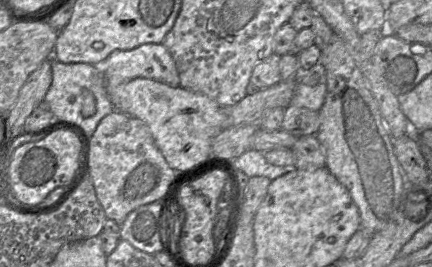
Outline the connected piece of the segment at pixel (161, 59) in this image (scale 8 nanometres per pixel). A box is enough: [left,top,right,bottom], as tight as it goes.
[100,43,180,86]

